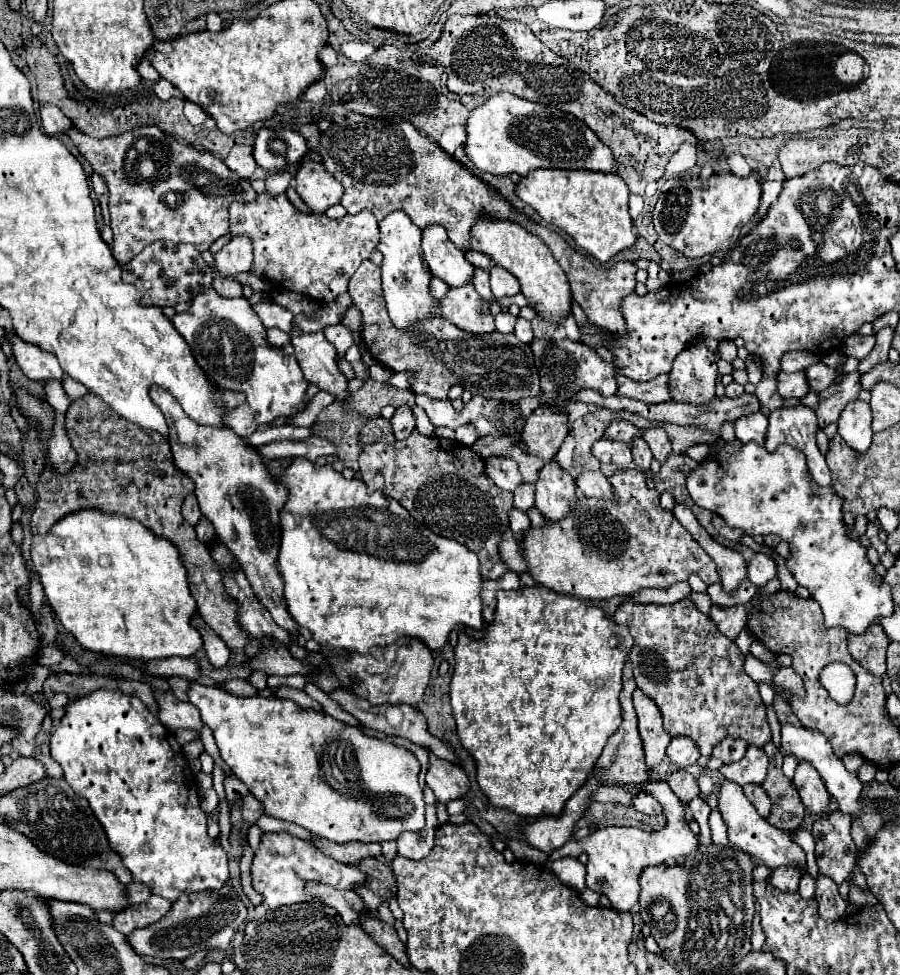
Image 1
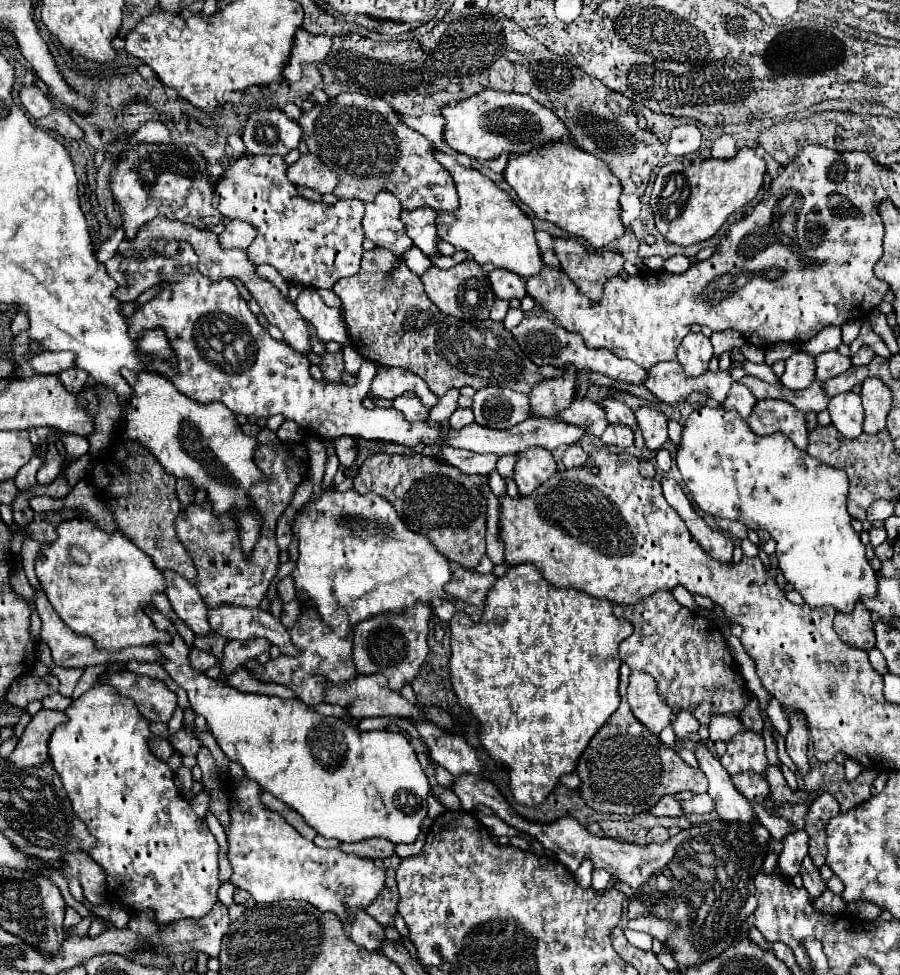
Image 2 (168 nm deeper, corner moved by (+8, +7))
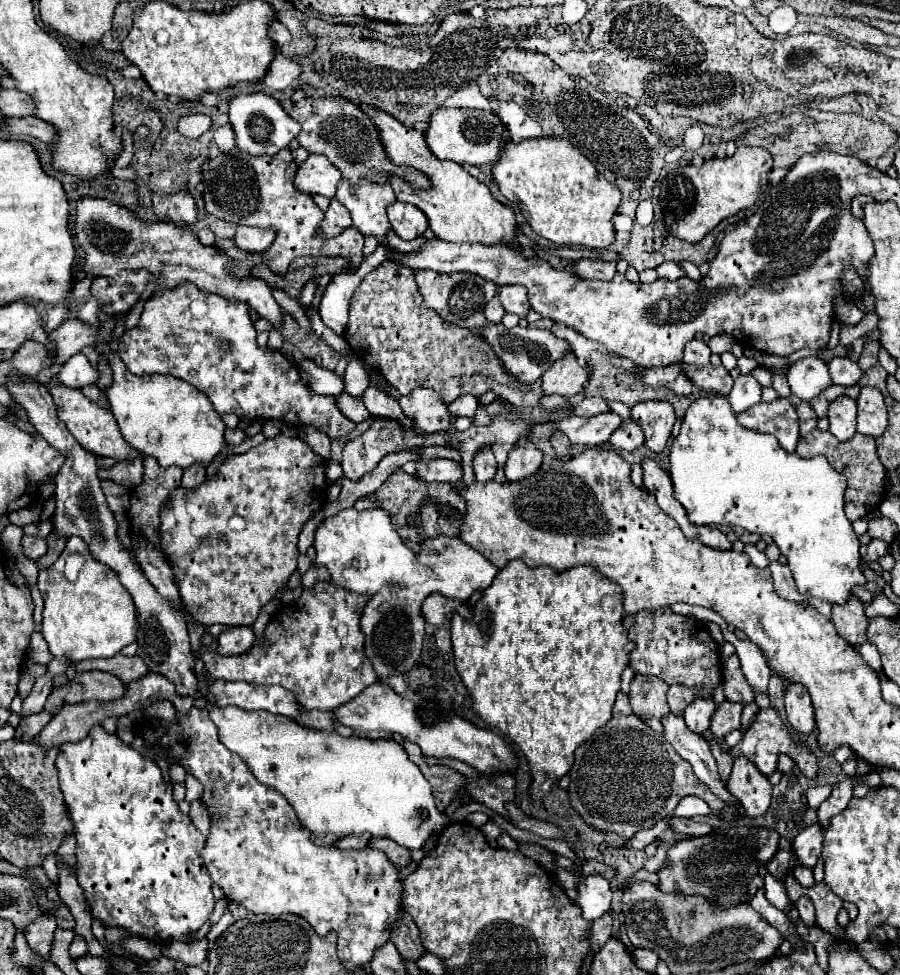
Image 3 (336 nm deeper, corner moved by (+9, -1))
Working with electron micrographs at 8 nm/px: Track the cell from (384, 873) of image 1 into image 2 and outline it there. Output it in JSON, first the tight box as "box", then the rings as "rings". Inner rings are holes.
{"box":[366,870,398,926],"rings":[[[386,870],[386,882],[380,896],[366,908],[366,912],[378,920],[382,926],[394,924],[394,912],[398,906],[398,890],[394,880],[394,870]]]}

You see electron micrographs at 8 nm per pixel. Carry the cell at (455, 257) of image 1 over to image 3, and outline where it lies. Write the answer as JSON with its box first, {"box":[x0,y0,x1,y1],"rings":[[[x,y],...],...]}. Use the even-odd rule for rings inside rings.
{"box":[387,202,429,240],"rings":[[[393,202],[387,208],[387,216],[389,216],[389,222],[391,222],[393,230],[403,240],[413,240],[429,228],[429,224],[425,220],[425,214],[419,208],[413,208],[413,204]]]}

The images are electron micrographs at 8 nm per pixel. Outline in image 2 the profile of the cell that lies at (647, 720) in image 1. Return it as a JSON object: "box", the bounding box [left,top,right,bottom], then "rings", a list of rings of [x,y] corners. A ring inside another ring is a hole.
{"box":[628,670,672,736],"rings":[[[636,670],[630,674],[628,704],[636,720],[644,724],[654,736],[658,736],[672,722],[672,712],[666,708],[666,704],[662,704],[662,698],[658,696],[654,678],[650,674]]]}

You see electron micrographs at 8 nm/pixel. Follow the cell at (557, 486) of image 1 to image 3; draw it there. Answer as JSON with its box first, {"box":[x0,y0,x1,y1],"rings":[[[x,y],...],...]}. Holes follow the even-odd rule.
{"box":[505,442,543,480],"rings":[[[533,442],[515,444],[509,450],[509,458],[505,462],[505,476],[507,480],[523,480],[525,476],[531,476],[541,466],[543,454]]]}

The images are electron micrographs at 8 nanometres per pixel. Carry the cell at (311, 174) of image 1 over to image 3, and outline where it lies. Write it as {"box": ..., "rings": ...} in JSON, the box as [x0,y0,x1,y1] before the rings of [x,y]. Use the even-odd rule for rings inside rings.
{"box":[295,154,341,198],"rings":[[[311,154],[297,170],[295,186],[307,194],[321,194],[327,198],[333,198],[333,192],[337,188],[337,182],[341,180],[341,172],[325,160],[321,154]]]}

